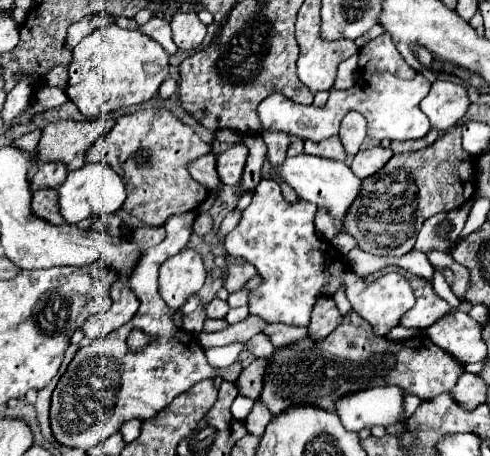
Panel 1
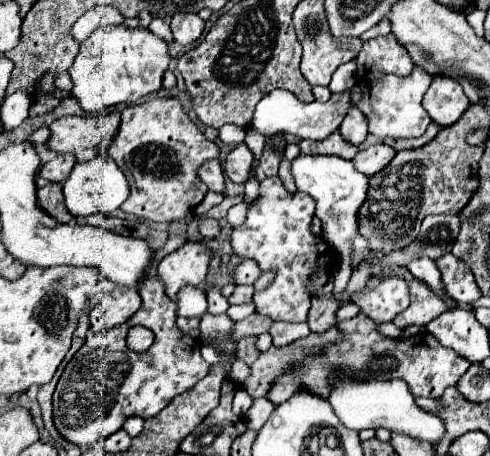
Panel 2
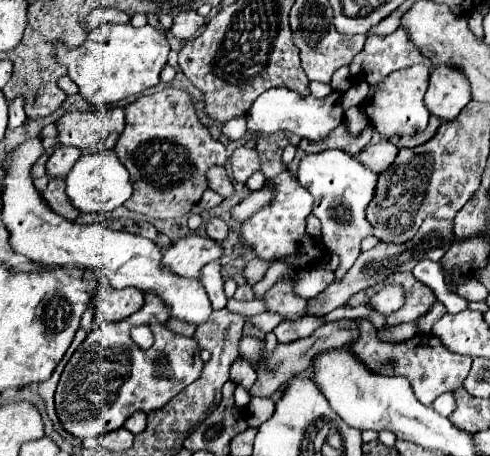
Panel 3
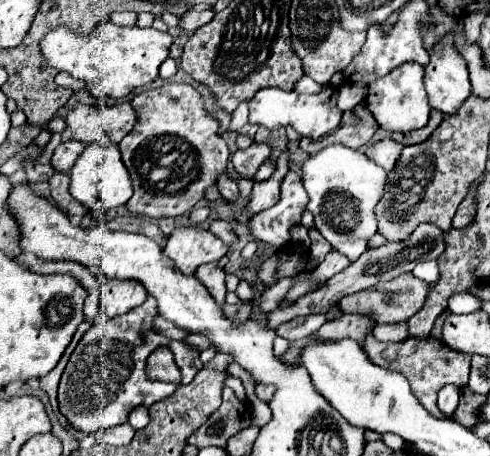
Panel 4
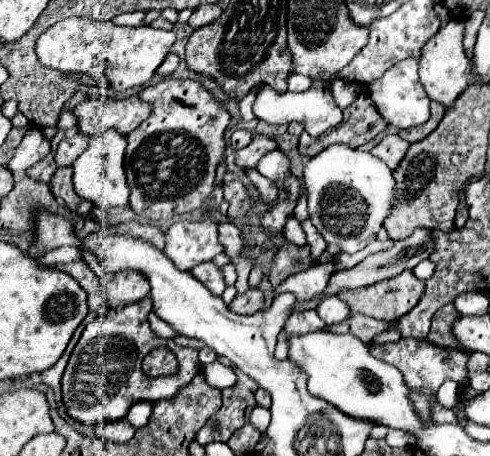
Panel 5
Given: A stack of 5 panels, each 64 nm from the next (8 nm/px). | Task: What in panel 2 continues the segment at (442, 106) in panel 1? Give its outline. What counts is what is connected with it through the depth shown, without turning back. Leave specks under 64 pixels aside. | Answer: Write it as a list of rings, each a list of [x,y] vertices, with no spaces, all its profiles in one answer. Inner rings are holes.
[[[434,76],[432,86],[422,100],[422,106],[430,114],[432,122],[436,122],[440,128],[446,128],[452,126],[466,112],[470,100],[456,80]]]

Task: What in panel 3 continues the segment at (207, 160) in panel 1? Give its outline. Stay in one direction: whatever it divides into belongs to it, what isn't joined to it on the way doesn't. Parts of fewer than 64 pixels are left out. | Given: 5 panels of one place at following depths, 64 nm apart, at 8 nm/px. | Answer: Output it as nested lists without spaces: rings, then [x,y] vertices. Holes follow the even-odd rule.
[[[212,166],[208,172],[206,172],[206,180],[208,180],[208,188],[212,188],[214,192],[218,192],[220,196],[230,196],[232,190],[232,182],[228,180],[226,176],[226,170],[224,166]]]

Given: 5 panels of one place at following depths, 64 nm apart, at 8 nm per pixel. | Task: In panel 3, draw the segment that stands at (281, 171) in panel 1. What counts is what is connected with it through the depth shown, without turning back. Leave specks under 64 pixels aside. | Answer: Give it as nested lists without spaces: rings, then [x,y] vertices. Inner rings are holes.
[[[328,150],[320,154],[306,154],[298,164],[296,178],[300,186],[314,196],[314,216],[322,222],[320,238],[332,254],[340,256],[340,264],[334,274],[336,280],[342,280],[356,262],[356,256],[360,256],[362,238],[370,236],[370,224],[364,220],[364,208],[372,200],[378,174],[368,172],[356,156],[348,156],[340,150]]]

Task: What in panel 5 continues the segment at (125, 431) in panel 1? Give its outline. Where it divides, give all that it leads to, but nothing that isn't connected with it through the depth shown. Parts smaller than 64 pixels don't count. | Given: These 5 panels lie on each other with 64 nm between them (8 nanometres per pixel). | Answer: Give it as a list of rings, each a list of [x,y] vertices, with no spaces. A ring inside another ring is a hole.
[[[136,402],[130,412],[128,412],[128,422],[134,426],[134,428],[140,428],[140,426],[146,426],[148,424],[148,418],[150,418],[150,412],[152,412],[152,404],[150,402]]]

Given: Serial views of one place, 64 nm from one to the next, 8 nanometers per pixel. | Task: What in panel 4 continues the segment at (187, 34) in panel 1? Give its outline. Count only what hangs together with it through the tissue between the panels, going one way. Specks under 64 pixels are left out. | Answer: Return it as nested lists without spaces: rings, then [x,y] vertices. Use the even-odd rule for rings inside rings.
[[[188,10],[186,14],[180,16],[178,26],[180,26],[184,32],[196,32],[200,26],[208,24],[212,18],[214,18],[214,12],[212,12],[212,10],[204,10],[204,12]]]

